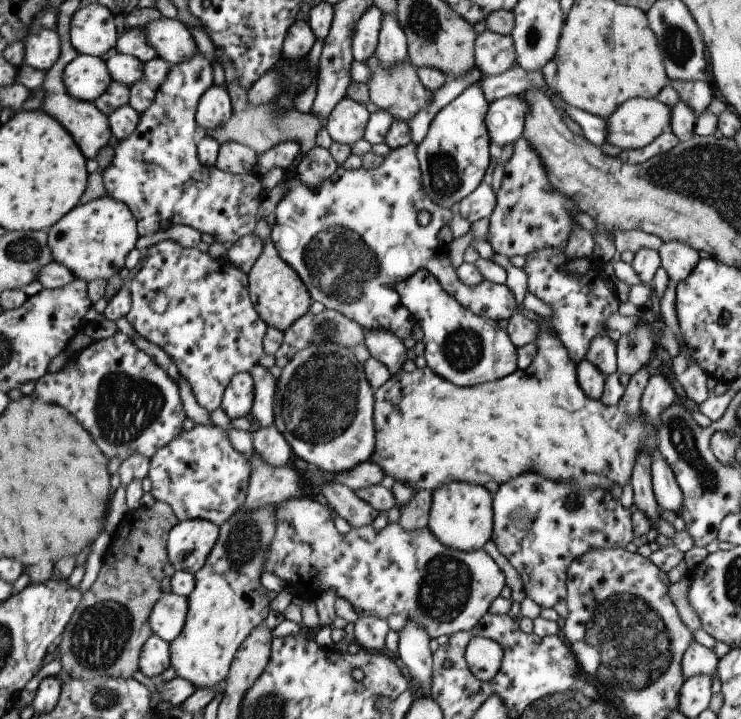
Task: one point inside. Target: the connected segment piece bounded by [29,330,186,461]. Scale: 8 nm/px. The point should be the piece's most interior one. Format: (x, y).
(129, 405)

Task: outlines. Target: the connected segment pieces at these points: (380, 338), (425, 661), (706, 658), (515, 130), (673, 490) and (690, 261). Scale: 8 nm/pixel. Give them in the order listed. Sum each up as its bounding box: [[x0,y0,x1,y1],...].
[[363,329,405,376],[395,619,432,696],[680,640,718,680],[484,95,528,148],[650,448,682,514],[657,241,701,281]]

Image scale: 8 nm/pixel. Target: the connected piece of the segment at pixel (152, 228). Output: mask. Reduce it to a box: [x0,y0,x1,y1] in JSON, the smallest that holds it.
[100,52,266,243]

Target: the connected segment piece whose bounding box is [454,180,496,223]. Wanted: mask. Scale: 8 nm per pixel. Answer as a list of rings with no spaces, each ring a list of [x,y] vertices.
[[[482,180],[473,192],[460,200],[454,210],[465,218],[467,222],[475,222],[483,217],[488,217],[494,209],[496,194],[493,193],[489,182]]]

